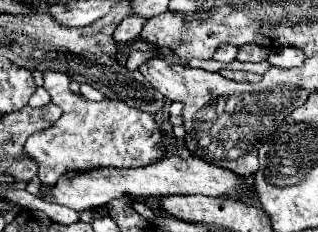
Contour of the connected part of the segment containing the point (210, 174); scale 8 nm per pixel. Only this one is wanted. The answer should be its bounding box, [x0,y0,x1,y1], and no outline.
[39,155,245,211]

